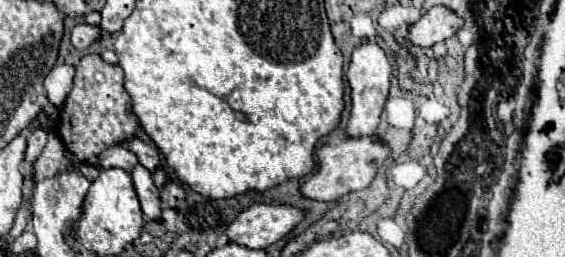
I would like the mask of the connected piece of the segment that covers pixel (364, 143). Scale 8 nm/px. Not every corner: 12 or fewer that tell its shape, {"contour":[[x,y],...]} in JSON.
{"contour":[[346,136],[316,152],[302,194],[338,200],[374,180],[390,148]]}

